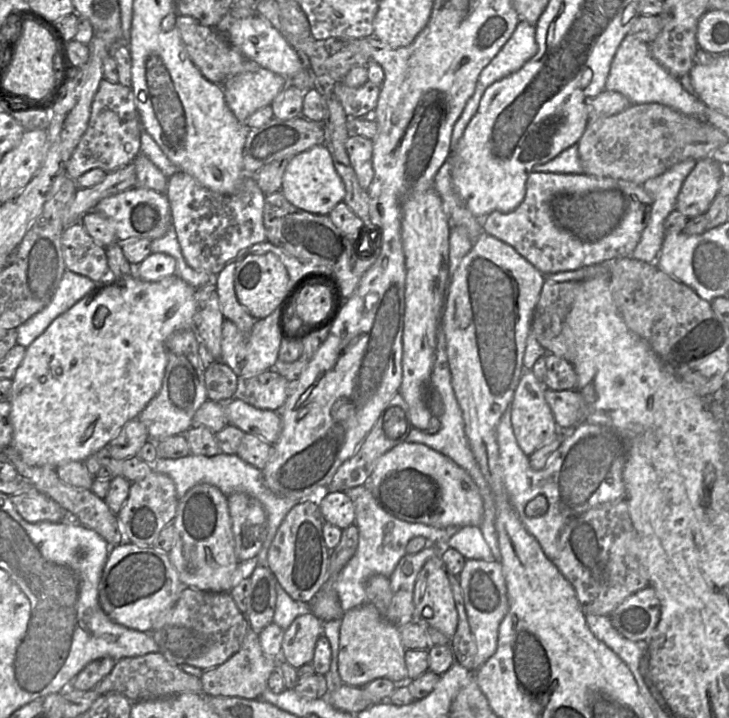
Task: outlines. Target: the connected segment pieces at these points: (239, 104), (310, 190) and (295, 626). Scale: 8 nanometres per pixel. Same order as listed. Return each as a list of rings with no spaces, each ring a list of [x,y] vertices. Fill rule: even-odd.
[[[260,66],[230,77],[221,84],[228,107],[242,123],[246,123],[257,110],[272,105],[287,85],[285,77]]]
[[[325,145],[315,146],[291,158],[283,176],[281,192],[297,208],[320,215],[329,215],[339,203],[344,202],[346,195],[345,185]]]
[[[311,612],[298,616],[285,630],[280,660],[286,661],[295,669],[310,664],[316,642],[323,634],[323,625],[324,622]]]

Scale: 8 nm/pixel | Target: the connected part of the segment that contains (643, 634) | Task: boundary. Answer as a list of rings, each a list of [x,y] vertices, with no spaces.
[[[648,585],[630,595],[608,617],[620,635],[643,645],[660,619],[660,602],[654,588]]]

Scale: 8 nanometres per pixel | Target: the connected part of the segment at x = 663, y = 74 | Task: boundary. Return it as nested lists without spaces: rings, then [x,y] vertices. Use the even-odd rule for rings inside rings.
[[[629,33],[613,57],[605,90],[623,94],[631,105],[657,103],[671,107],[685,115],[704,119],[706,116],[707,106],[697,96],[686,91],[678,78],[671,75],[651,57],[647,43],[636,39]]]

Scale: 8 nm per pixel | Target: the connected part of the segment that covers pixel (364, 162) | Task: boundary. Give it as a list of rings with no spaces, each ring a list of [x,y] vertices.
[[[350,136],[346,149],[359,184],[367,191],[374,178],[373,141],[363,136]]]

